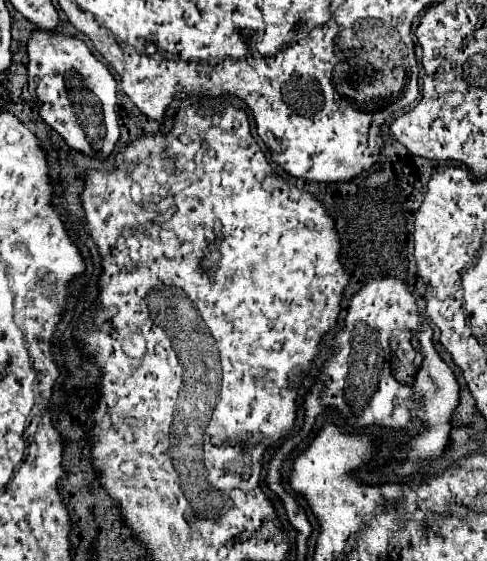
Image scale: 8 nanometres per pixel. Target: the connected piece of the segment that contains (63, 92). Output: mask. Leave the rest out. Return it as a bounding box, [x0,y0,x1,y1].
[27,29,119,157]

